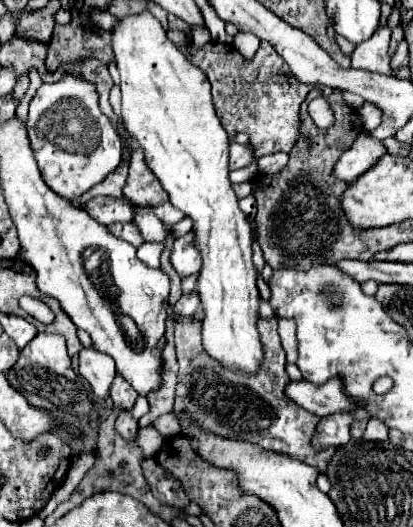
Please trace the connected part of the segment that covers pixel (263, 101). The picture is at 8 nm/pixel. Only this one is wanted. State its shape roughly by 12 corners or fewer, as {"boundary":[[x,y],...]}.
{"boundary":[[271,44],[181,50],[209,76],[231,140],[291,150],[307,86]]}

